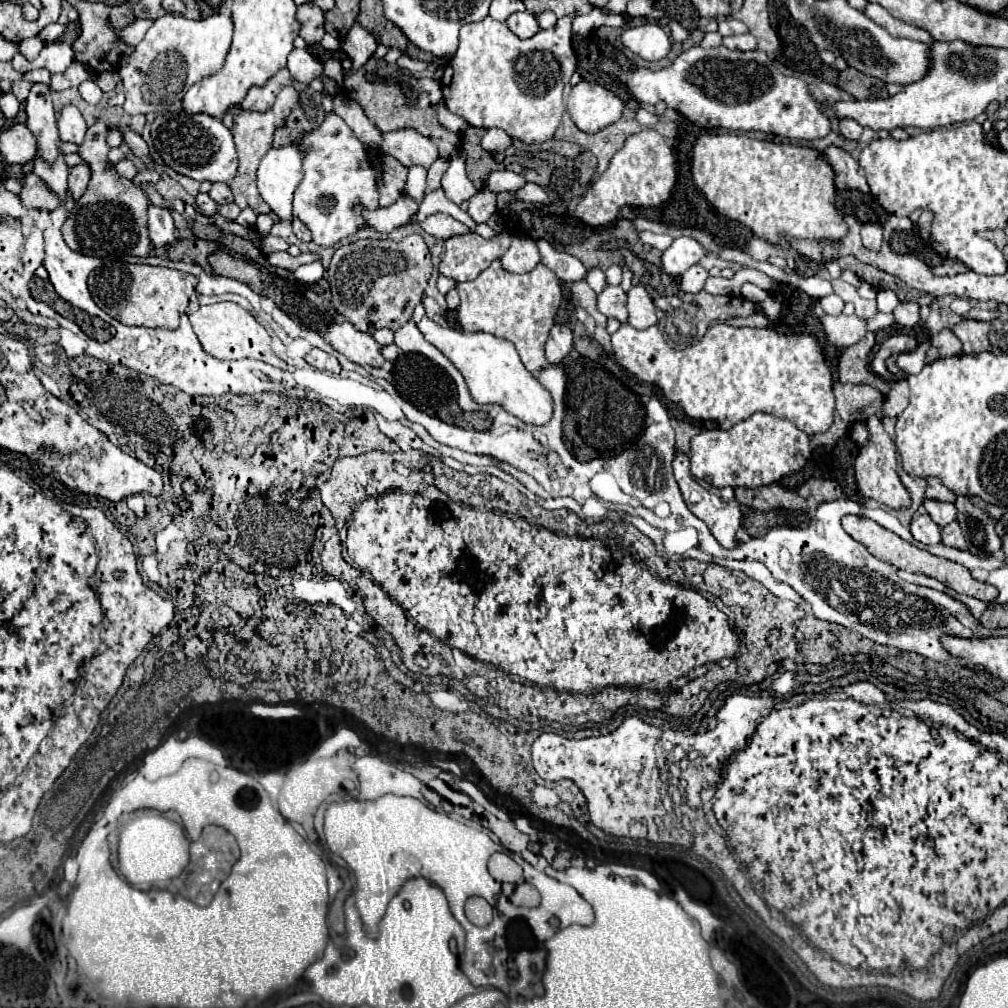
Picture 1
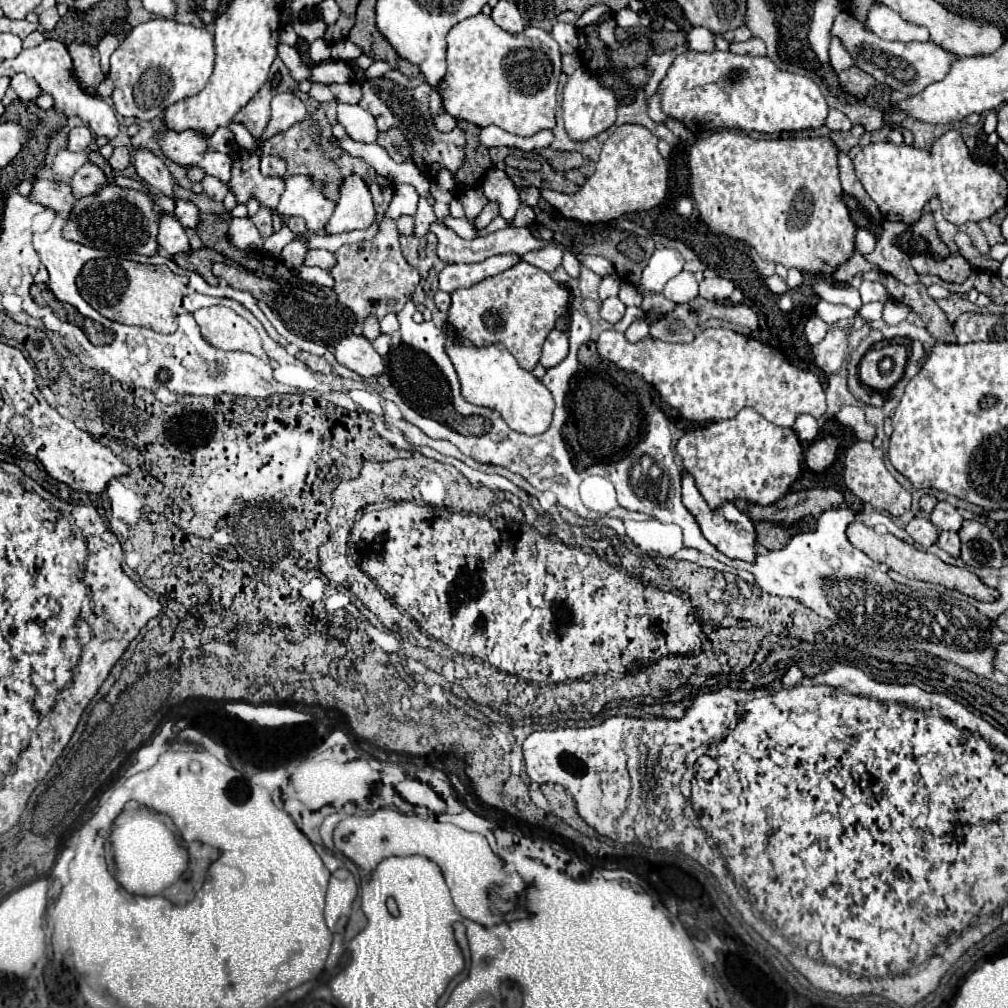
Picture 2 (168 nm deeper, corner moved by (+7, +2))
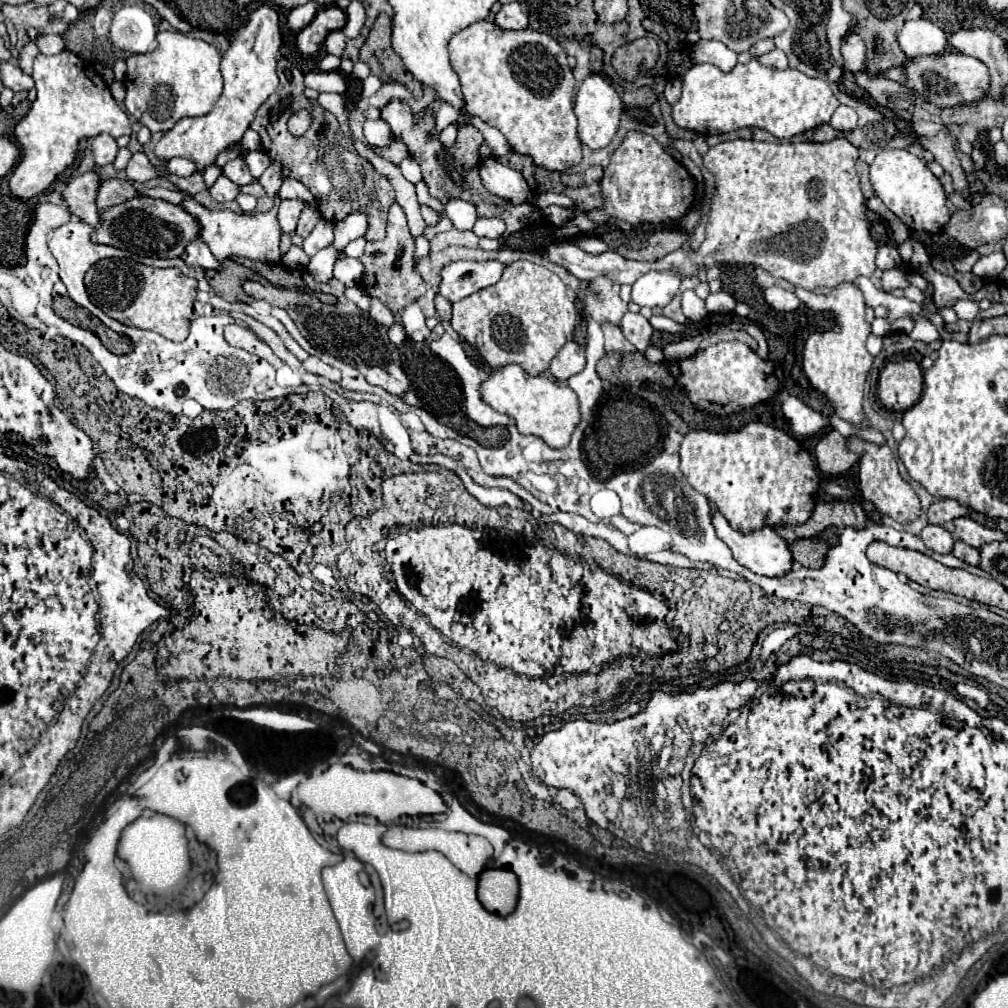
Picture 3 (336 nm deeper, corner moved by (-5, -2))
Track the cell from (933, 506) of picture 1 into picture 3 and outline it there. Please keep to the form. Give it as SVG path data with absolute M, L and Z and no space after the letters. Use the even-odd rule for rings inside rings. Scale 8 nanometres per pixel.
M970 517L954 519L954 525L956 525L954 537L962 539L964 543L968 543L968 545L972 545L972 547L982 547L984 543L998 541L998 539L1006 539L1006 535L1004 535L1002 531L988 529L988 527L980 525L980 523L976 523L976 521L970 519Z

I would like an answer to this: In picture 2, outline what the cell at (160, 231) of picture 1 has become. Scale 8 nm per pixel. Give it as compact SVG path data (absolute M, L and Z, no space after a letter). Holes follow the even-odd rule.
M162 213L162 219L160 219L158 243L160 243L160 249L164 249L172 257L178 255L178 253L190 253L192 251L184 227L180 227L180 223L176 223L174 217L164 215L164 213Z

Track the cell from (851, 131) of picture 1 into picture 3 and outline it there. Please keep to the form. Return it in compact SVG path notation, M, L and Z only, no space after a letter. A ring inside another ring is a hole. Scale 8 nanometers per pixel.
M840 105L832 119L830 119L830 125L836 129L836 131L852 131L856 129L858 125L858 117L856 117L856 111L852 107L846 107L846 105Z

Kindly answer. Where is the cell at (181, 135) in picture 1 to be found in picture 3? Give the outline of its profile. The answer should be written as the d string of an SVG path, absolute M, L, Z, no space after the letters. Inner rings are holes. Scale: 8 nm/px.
M242 157L238 159L232 159L228 161L224 167L222 167L222 175L226 175L230 181L234 181L236 185L250 185L254 181L254 177L250 175L248 167L246 167L246 161Z

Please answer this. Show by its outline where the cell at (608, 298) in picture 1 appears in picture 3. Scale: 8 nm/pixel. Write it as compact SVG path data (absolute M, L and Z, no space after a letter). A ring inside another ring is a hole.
M624 313L622 321L620 321L622 333L624 337L642 353L648 345L650 345L650 337L652 337L652 325L648 323L648 319L644 319L640 313Z

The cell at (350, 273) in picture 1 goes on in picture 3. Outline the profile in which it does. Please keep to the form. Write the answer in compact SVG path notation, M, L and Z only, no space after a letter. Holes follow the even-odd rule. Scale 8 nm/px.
M392 205L388 211L388 231L382 241L366 243L366 251L360 257L364 265L364 273L360 279L360 287L368 297L380 299L392 313L402 313L406 305L414 303L418 297L426 293L426 285L414 267L414 237L408 231L406 215L400 205Z

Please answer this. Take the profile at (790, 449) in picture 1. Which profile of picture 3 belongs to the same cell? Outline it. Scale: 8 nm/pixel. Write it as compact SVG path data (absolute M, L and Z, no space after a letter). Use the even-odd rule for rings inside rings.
M752 421L738 431L714 433L714 431L690 431L684 435L680 447L680 471L688 483L716 503L718 511L728 519L732 529L752 533L764 525L800 525L808 519L814 507L814 495L818 491L818 471L810 455L802 445L786 431L770 427L760 421Z

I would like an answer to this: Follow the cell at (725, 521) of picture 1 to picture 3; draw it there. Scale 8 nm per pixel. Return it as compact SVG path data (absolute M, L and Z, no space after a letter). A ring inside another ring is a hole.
M710 503L712 507L712 525L716 529L716 535L730 547L734 559L748 567L750 571L758 573L758 575L766 575L766 577L782 577L790 571L790 565L792 565L792 553L788 549L788 543L784 539L780 539L770 527L762 527L758 531L752 531L752 533L742 533L742 531L734 531L728 521L724 519L724 515L716 509L714 503Z

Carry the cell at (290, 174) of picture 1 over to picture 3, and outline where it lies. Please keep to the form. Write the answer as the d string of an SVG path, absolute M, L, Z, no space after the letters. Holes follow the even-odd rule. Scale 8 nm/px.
M448 199L446 201L446 217L454 223L456 229L464 231L464 229L472 229L474 221L478 219L476 209L472 207L472 203L462 201L462 199Z

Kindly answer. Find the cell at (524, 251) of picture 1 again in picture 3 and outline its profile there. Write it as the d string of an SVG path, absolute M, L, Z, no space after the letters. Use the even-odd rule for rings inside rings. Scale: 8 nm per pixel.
M454 261L442 271L440 295L450 301L460 301L484 287L496 285L506 269L500 261Z

